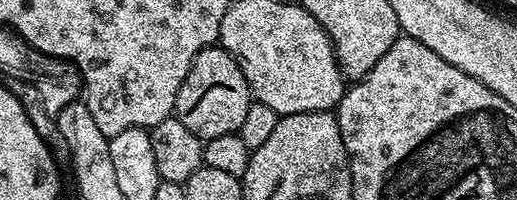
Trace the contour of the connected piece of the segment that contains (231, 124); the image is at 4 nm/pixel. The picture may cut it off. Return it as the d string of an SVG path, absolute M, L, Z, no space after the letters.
M220 45L205 47L195 56L179 88L175 116L199 139L236 134L241 129L247 108L251 105L249 85L234 58Z

